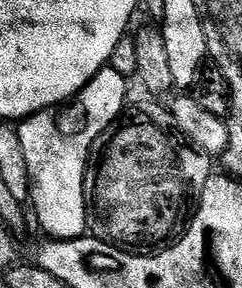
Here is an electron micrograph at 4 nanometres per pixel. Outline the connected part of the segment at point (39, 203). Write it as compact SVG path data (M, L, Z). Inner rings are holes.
M107 65L73 99L38 111L17 124L22 159L30 174L30 199L34 202L39 225L50 234L47 236L51 240L80 239L87 234L86 162L90 160L96 137L123 114L127 106L126 83L127 76L116 73L116 69Z

